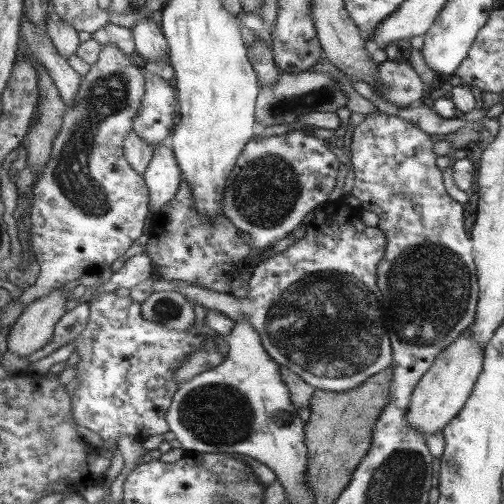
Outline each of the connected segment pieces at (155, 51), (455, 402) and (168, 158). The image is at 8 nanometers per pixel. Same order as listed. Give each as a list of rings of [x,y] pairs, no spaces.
[[[144,17],[131,28],[136,50],[146,60],[166,61],[169,58],[169,46],[167,37],[162,33],[158,17]]]
[[[470,327],[446,347],[429,371],[422,376],[420,382],[414,388],[413,396],[410,398],[406,421],[412,429],[420,431],[422,435],[430,435],[443,432],[469,400],[476,387],[478,376],[481,376],[482,364],[484,364],[484,352],[470,335]]]
[[[162,144],[154,148],[153,160],[144,178],[150,190],[150,212],[156,214],[177,196],[184,183],[176,153],[170,145]]]

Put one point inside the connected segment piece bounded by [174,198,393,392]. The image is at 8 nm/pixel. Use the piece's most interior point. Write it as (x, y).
(317, 307)

